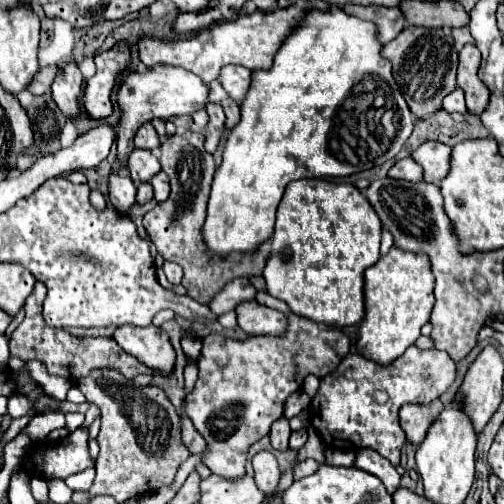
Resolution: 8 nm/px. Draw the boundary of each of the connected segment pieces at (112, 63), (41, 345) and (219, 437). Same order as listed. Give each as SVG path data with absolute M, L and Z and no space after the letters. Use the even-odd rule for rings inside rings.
M126 40L116 42L110 50L96 54L96 74L86 84L84 106L92 118L106 118L112 114L110 96L122 76L130 66L130 44Z
M36 282L34 292L28 296L28 300L24 304L26 318L12 332L12 336L10 336L10 354L12 356L16 356L16 358L20 358L24 362L28 362L28 360L40 360L46 366L48 374L62 376L62 378L66 378L70 382L78 382L80 378L86 378L96 368L118 370L128 380L132 380L138 374L152 374L152 370L148 366L144 366L142 362L138 362L134 356L126 354L116 344L114 338L104 338L104 336L98 336L98 338L92 338L92 336L78 338L78 336L68 334L62 328L50 328L50 326L46 326L44 318L42 318L42 302L44 302L44 298L46 298L46 288L40 282Z
M288 314L288 330L284 336L250 336L248 340L232 340L222 334L208 334L202 338L202 350L198 358L198 380L194 390L188 394L186 412L200 434L206 438L208 448L204 464L212 474L222 478L244 478L248 448L270 432L274 420L282 416L286 398L302 386L306 374L324 378L336 370L338 362L348 354L350 338L338 330L322 330L324 326L308 322L298 314Z

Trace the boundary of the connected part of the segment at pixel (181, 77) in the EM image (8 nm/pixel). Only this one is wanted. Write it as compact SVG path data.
M156 66L154 70L148 70L146 74L132 72L120 82L118 88L118 104L122 110L122 118L118 124L118 162L122 170L128 166L128 154L134 150L132 138L144 122L150 122L152 118L172 118L172 116L182 116L182 114L192 114L202 108L206 108L210 96L208 84L204 84L202 78L196 74L184 70L184 68L174 68L174 66Z

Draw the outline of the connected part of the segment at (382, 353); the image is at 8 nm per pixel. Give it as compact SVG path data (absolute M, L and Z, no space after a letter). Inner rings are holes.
M392 248L372 268L366 268L364 296L366 314L358 326L356 348L364 358L374 360L380 366L388 366L418 340L422 326L430 320L430 312L436 300L430 260L424 254Z

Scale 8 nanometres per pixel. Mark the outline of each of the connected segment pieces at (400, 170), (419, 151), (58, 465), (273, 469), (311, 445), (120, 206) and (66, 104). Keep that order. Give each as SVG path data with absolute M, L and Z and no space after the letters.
M404 158L404 160L396 162L396 164L388 170L388 176L392 176L394 180L420 182L420 180L422 180L422 168L420 168L412 158Z
M424 142L414 152L412 158L424 168L424 180L438 184L450 170L450 146L440 142Z
M78 428L58 442L40 442L28 450L22 462L30 476L66 480L68 476L94 466L88 454L88 430Z
M258 452L252 458L252 466L254 466L254 478L256 478L256 486L266 494L274 494L274 490L278 488L278 480L280 480L280 470L278 470L278 462L274 458L272 452Z
M312 426L308 428L308 442L298 450L298 460L306 460L306 458L324 462L324 444L316 434L316 430L312 430Z
M110 174L110 192L108 192L108 198L110 198L112 206L120 214L130 216L130 210L136 204L136 186L134 186L132 178L120 176L120 174Z
M74 62L62 68L62 74L52 84L52 94L60 112L68 120L76 120L80 116L78 98L82 94L82 74Z

